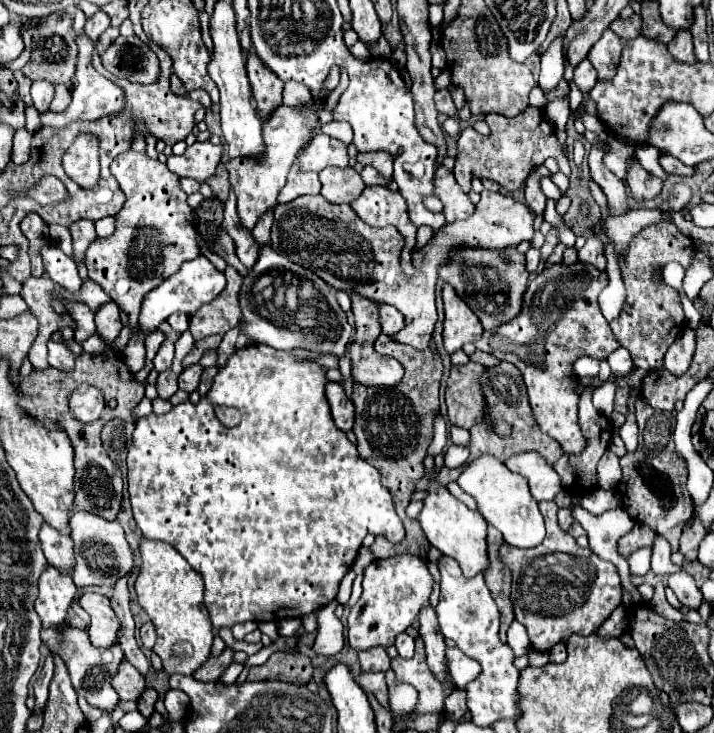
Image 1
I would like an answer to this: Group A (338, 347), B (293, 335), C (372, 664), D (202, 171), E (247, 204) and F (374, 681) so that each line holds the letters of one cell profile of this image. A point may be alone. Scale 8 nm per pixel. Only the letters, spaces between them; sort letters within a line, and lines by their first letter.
A B
C
D
E
F

